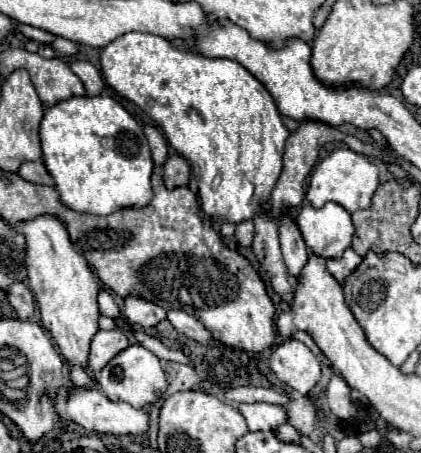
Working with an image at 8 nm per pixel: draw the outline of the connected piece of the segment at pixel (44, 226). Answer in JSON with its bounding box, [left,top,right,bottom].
[17,216,99,388]

